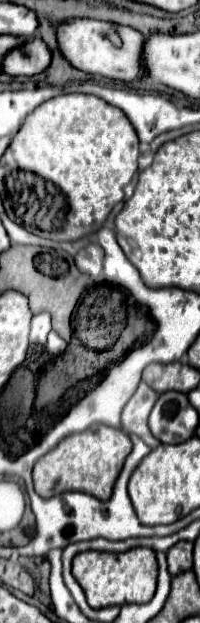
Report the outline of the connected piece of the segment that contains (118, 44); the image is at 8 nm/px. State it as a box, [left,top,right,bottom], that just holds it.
[56,17,144,81]

